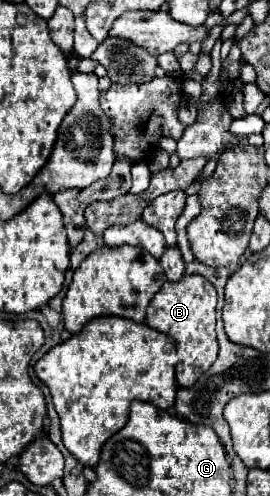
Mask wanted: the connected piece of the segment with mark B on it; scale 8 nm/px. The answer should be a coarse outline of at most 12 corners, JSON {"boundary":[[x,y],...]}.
{"boundary":[[203,276],[165,282],[145,324],[175,340],[177,386],[217,358],[217,292]]}

